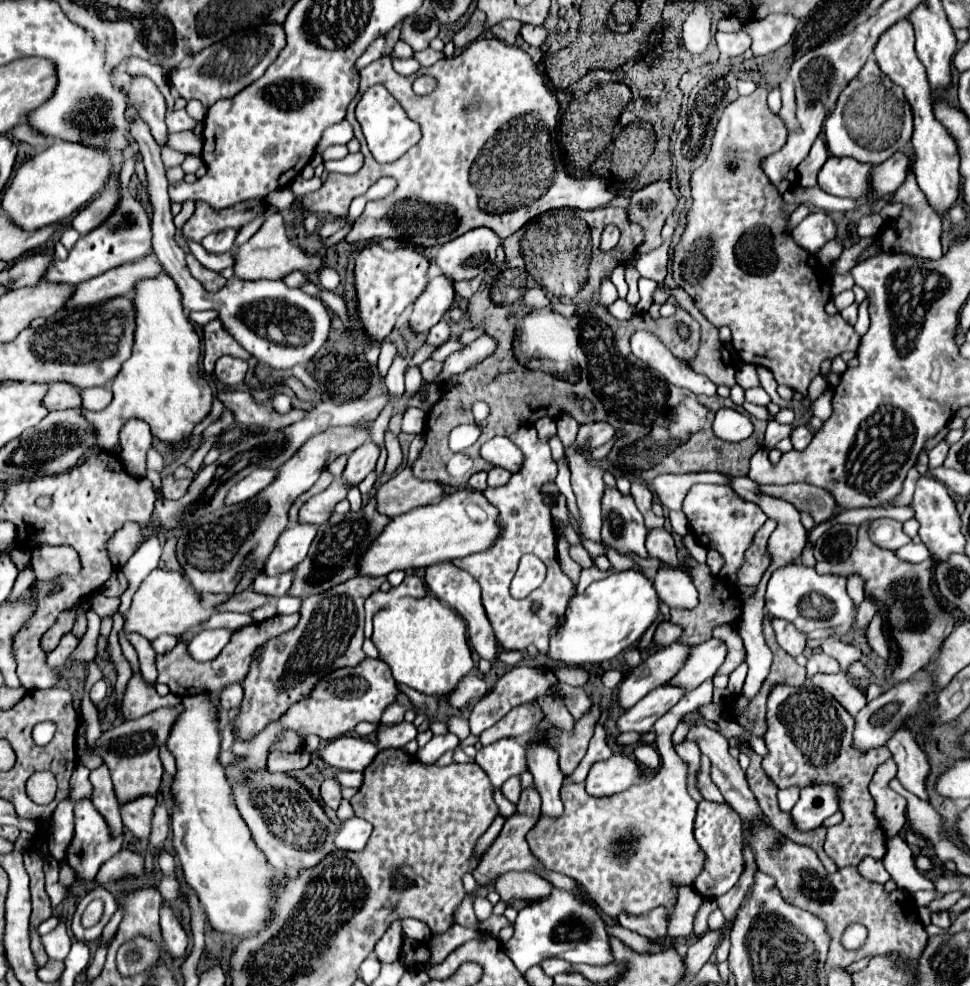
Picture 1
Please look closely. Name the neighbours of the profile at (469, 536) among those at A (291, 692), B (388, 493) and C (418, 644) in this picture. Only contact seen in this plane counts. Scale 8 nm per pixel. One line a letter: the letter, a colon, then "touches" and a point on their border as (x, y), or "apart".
A: touches (373, 575)
B: touches (419, 507)
C: apart

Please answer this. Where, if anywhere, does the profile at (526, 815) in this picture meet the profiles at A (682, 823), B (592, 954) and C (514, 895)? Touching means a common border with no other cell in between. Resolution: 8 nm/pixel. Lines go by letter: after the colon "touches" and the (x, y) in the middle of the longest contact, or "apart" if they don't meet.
A: touches (541, 860)
B: touches (564, 888)
C: touches (525, 871)

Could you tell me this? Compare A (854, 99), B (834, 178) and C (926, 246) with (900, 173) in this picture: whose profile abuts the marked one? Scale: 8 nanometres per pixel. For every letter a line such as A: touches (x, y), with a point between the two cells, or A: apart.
A: touches (889, 156)
B: touches (871, 180)
C: touches (902, 183)

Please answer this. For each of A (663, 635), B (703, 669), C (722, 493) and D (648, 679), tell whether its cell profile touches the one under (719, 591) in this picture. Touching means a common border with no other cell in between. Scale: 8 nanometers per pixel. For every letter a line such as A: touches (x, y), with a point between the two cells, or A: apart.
A: touches (681, 627)
B: touches (702, 641)
C: touches (725, 582)
D: touches (686, 643)

